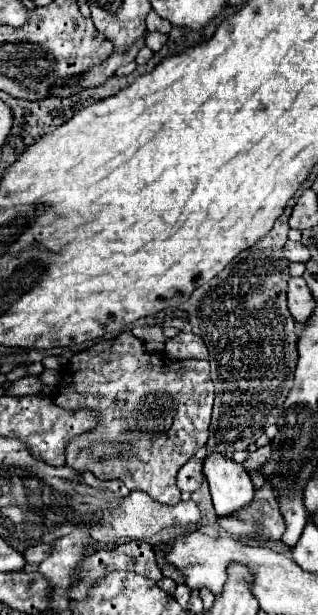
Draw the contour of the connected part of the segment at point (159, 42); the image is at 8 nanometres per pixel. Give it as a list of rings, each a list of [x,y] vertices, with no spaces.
[[[148,32],[148,36],[146,36],[146,46],[148,46],[152,52],[158,52],[158,50],[166,44],[166,40],[168,40],[168,36],[162,34],[162,32]]]

